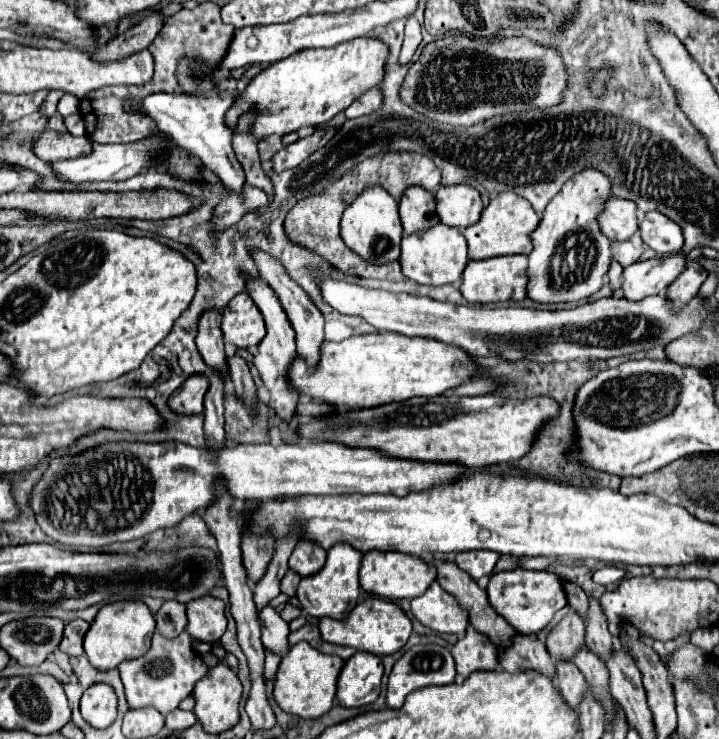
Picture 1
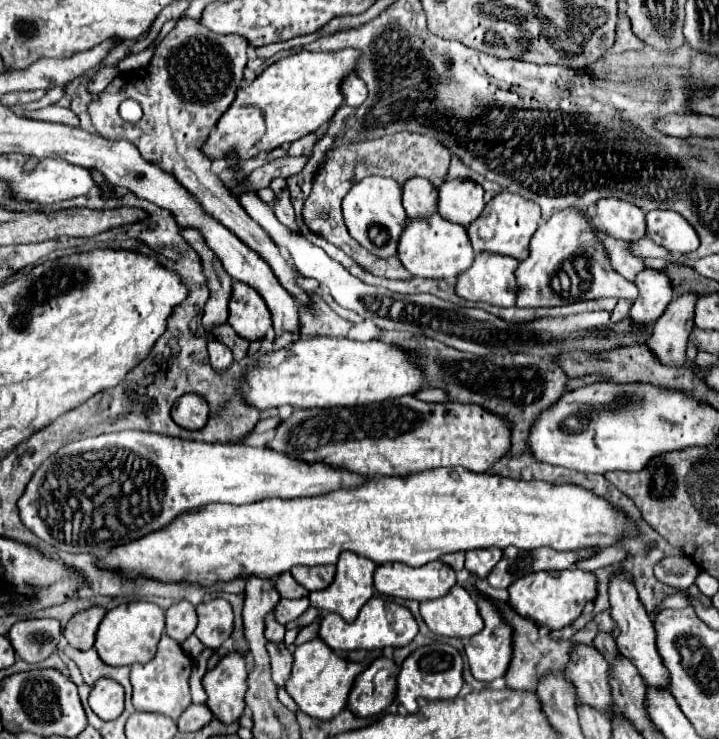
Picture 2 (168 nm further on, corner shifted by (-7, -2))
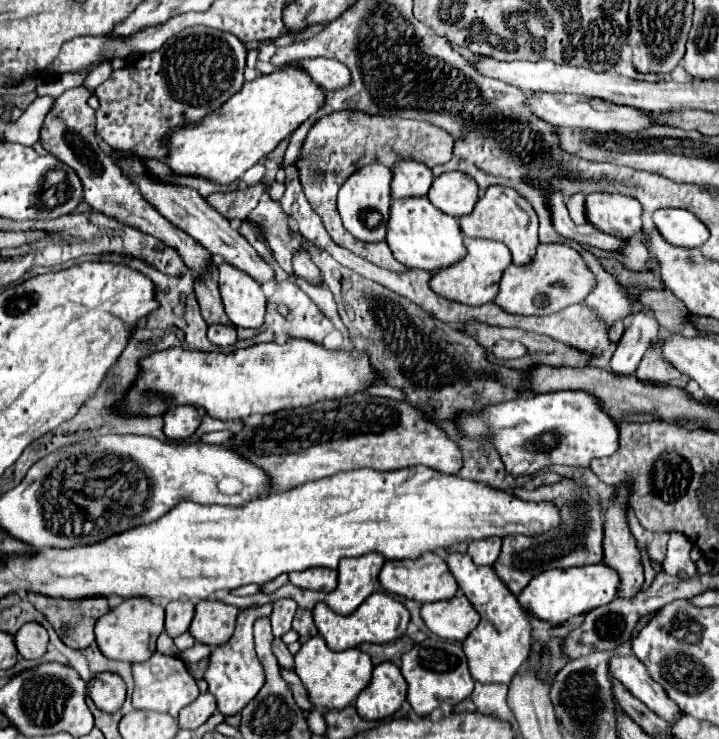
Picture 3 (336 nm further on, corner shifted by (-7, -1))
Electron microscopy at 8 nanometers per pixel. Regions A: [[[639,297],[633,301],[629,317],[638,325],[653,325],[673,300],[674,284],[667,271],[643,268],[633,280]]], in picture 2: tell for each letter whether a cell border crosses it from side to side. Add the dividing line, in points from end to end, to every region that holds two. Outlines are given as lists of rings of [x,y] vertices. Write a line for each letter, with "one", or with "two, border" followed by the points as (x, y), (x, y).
A: one

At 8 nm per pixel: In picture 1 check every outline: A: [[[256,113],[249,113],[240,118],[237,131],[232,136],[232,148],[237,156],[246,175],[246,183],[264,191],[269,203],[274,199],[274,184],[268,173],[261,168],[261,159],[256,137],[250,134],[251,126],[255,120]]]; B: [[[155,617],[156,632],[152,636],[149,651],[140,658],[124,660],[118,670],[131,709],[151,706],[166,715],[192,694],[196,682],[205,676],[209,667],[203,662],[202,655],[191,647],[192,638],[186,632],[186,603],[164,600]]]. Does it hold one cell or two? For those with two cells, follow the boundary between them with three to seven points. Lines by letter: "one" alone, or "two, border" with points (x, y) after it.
A: one
B: two, border (157, 630), (160, 635), (169, 638), (185, 631)

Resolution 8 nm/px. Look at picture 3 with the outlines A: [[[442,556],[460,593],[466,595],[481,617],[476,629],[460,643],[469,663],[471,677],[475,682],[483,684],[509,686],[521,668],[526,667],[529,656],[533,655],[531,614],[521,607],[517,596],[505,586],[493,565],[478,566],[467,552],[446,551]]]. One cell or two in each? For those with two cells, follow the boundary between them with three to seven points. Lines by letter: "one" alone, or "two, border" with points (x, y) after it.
A: one

